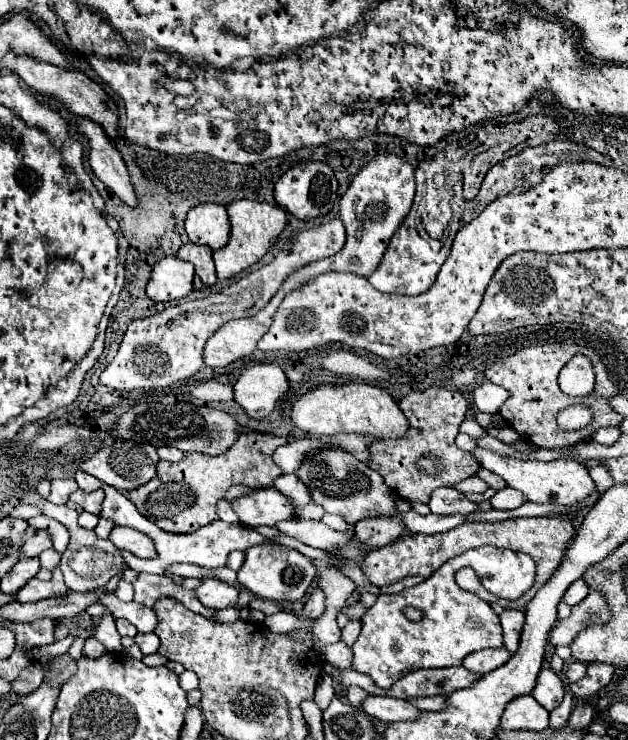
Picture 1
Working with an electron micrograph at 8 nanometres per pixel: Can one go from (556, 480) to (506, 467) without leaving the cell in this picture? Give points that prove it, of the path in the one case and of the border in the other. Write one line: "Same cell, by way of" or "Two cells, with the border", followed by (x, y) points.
Same cell, by way of (529, 477)

